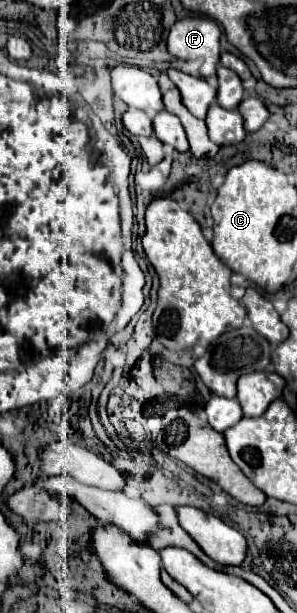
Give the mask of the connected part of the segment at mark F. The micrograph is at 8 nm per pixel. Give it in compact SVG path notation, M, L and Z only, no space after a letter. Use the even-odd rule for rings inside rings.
M186 17L172 25L168 51L176 59L200 61L204 77L214 75L220 63L220 27L208 17Z

